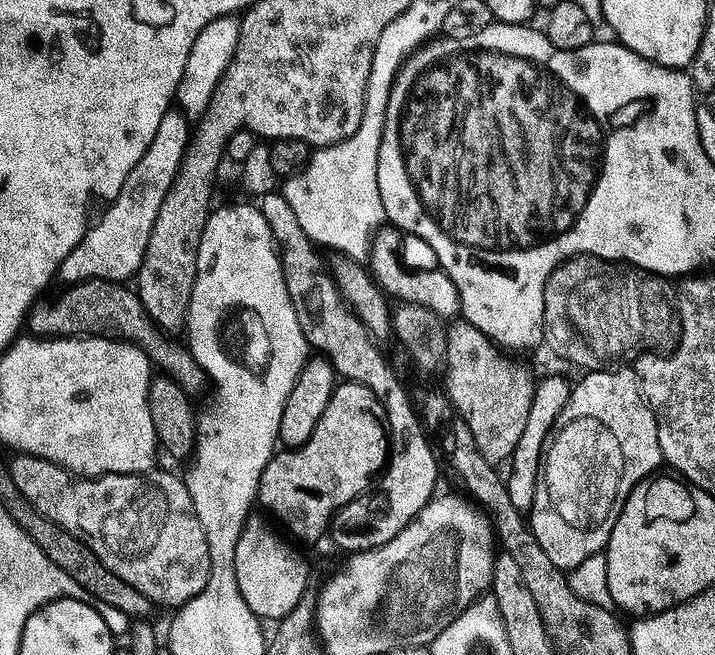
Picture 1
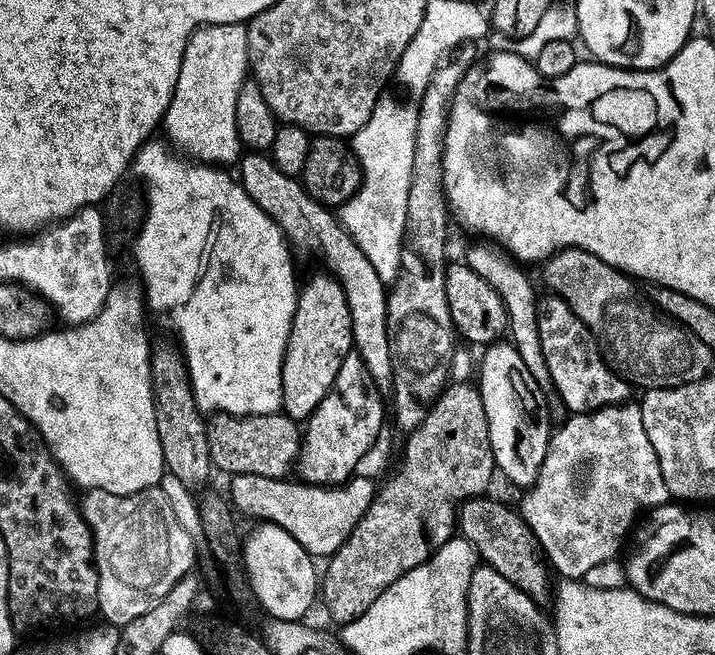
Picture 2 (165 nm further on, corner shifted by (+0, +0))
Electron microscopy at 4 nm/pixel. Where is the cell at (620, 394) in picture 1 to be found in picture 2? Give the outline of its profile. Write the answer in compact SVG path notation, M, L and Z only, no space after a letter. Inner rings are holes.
M639 403L617 404L615 408L603 408L600 412L576 414L571 419L561 432L559 429L553 435L536 487L523 493L522 515L540 543L543 555L554 569L555 575L564 580L580 582L586 574L590 574L590 570L594 570L594 566L602 566L602 562L610 562L621 555L620 547L623 546L628 531L629 536L633 531L632 523L639 518L640 512L663 508L673 497L666 486L658 454L650 442L650 434L646 434ZM582 460L596 462L592 464L596 482L592 484L592 494L588 494L588 498L566 494L566 470L572 470Z

